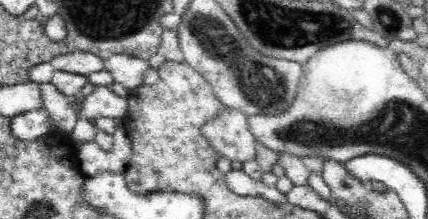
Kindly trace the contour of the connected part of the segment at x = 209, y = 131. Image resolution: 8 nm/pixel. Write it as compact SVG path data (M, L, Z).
M225 107L216 118L209 120L201 128L201 132L220 156L228 157L231 162L239 161L244 164L246 161L256 160L256 140L249 131L247 120L248 116L244 113Z

